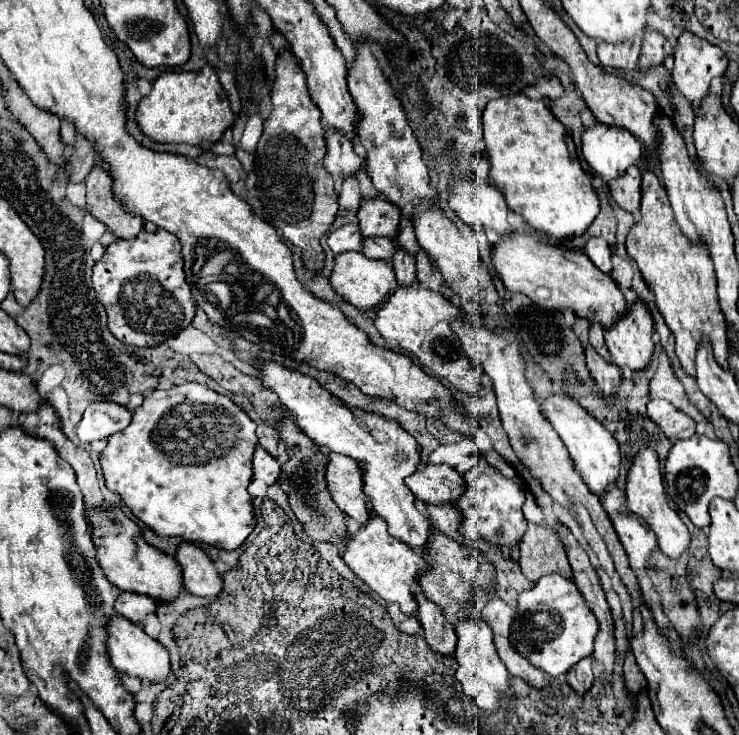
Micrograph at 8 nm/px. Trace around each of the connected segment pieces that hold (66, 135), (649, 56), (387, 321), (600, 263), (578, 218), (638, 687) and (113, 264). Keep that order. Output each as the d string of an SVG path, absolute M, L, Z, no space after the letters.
M61 121L61 141L65 147L73 147L75 143L75 129L69 121Z
M651 27L645 29L643 35L643 47L641 47L641 57L639 57L639 67L649 69L653 65L669 65L673 59L673 47L671 43Z
M421 283L401 285L395 293L381 305L375 317L375 327L381 331L383 339L397 345L403 351L413 353L435 377L447 379L455 389L469 395L477 395L481 387L483 369L473 367L467 353L459 343L455 343L455 333L451 321L459 315L459 309L447 301L441 293L425 289Z
M593 237L589 239L589 243L585 245L585 255L603 271L603 273L611 273L611 247L605 239L601 237Z
M525 95L499 97L487 103L483 111L483 138L487 161L491 165L489 175L503 193L511 211L519 213L531 227L543 231L555 239L569 239L583 235L599 213L599 199L591 185L591 179L581 169L579 157L571 145L567 145L567 129L543 101L529 99Z
M629 651L627 657L625 657L623 669L625 669L625 683L627 683L627 687L629 687L631 693L639 693L639 691L643 691L643 687L647 687L647 681L645 681L645 677L641 675L641 671L637 669L631 651Z
M157 229L155 233L141 231L133 239L117 239L111 245L107 245L105 255L93 267L91 279L93 279L95 295L107 311L109 331L125 345L155 347L155 345L171 339L173 335L177 335L195 317L197 307L191 299L191 287L185 281L179 239L165 229Z

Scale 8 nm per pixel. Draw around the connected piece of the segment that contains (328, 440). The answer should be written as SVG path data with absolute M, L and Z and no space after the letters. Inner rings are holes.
M269 361L267 365L259 367L259 373L263 385L279 395L285 409L295 415L295 421L299 421L301 431L309 439L321 447L327 447L329 451L349 455L359 463L367 501L371 509L387 521L389 533L411 547L425 549L425 543L431 535L431 523L415 509L415 497L405 485L405 477L411 475L419 465L415 439L407 435L407 431L401 429L393 419L347 407L335 395L325 391L315 379L299 371L289 371L279 363Z

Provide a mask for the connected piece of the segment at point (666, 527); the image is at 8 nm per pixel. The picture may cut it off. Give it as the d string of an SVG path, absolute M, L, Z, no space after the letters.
M651 447L641 449L641 453L637 455L637 459L629 471L629 477L627 477L627 509L629 509L629 513L641 517L653 529L653 533L657 535L657 541L659 541L659 549L669 559L679 559L681 553L685 553L689 549L689 541L691 541L689 531L685 527L685 523L679 519L679 515L667 503L657 453Z

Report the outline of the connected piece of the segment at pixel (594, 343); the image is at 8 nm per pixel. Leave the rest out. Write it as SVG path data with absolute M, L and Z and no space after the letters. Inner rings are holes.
M591 325L589 329L589 343L591 347L601 355L601 357L609 357L609 351L607 351L607 345L605 345L605 339L603 339L603 327L599 325Z

